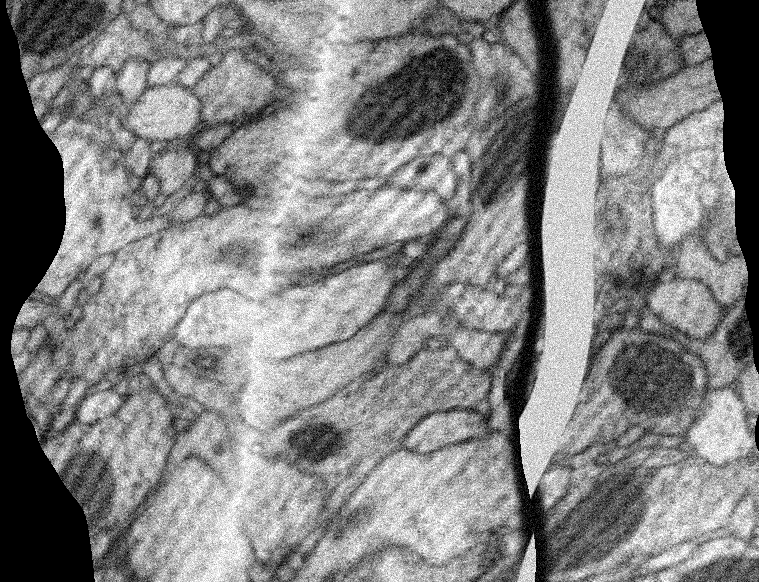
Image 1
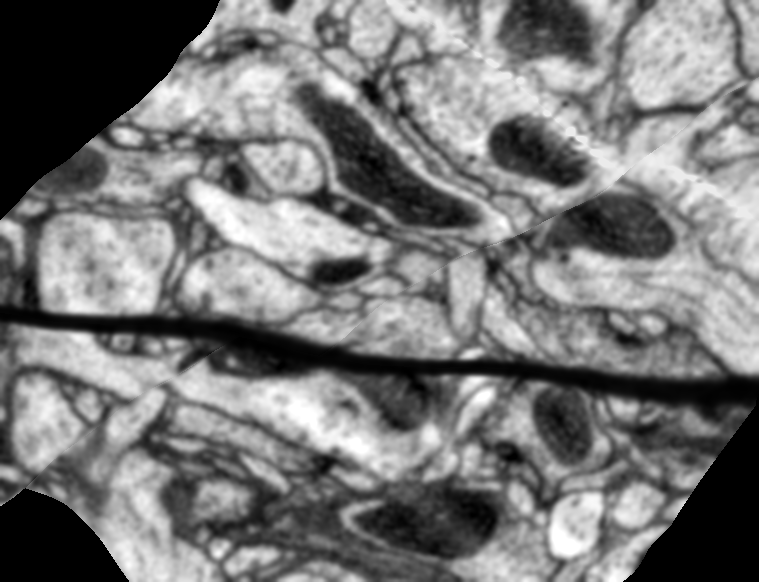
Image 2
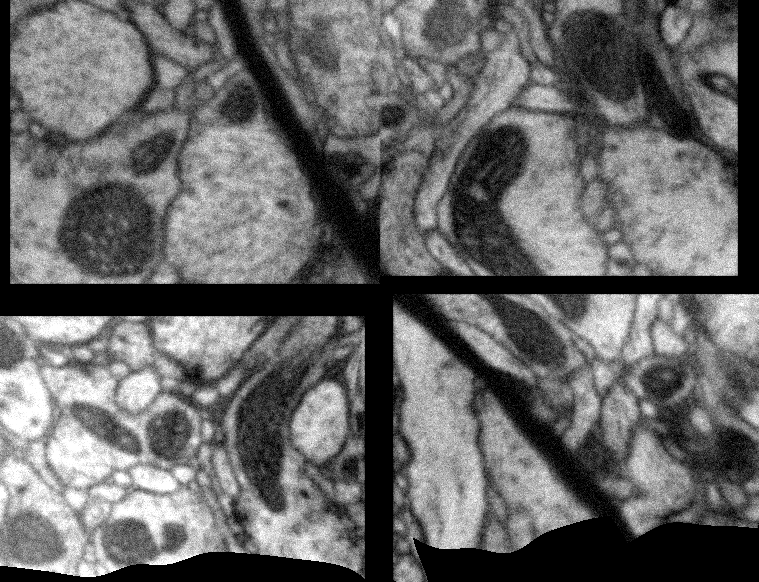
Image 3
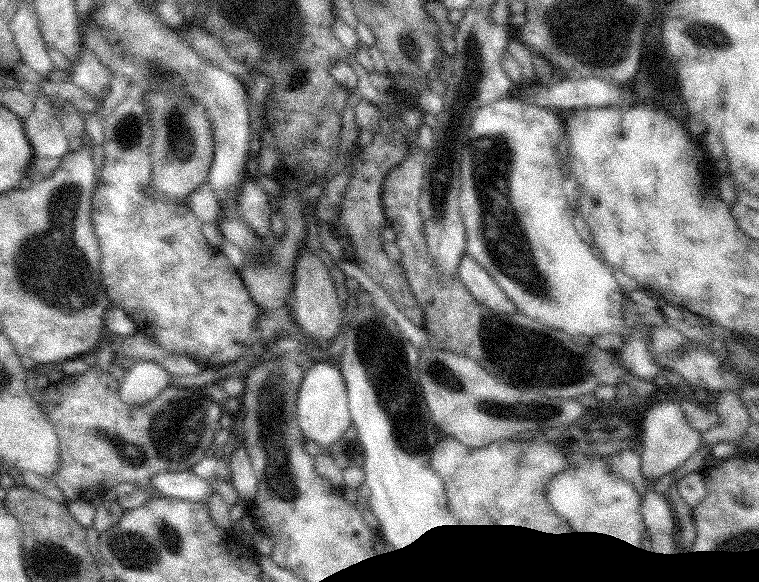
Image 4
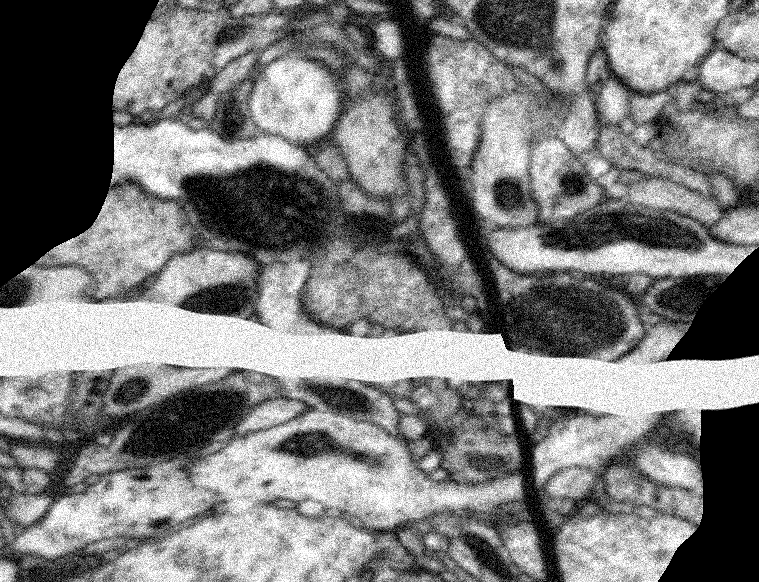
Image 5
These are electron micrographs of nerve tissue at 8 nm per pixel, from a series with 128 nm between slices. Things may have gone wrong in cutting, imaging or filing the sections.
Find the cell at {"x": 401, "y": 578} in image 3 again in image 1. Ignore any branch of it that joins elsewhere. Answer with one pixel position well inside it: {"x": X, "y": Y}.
{"x": 93, "y": 408}

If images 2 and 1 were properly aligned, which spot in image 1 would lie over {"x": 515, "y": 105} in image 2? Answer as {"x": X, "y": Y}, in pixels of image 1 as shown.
{"x": 355, "y": 93}

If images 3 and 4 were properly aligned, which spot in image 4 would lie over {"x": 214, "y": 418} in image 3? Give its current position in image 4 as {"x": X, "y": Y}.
{"x": 226, "y": 407}

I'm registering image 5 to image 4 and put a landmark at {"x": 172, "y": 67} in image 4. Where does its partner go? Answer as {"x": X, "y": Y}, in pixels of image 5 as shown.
{"x": 583, "y": 244}

